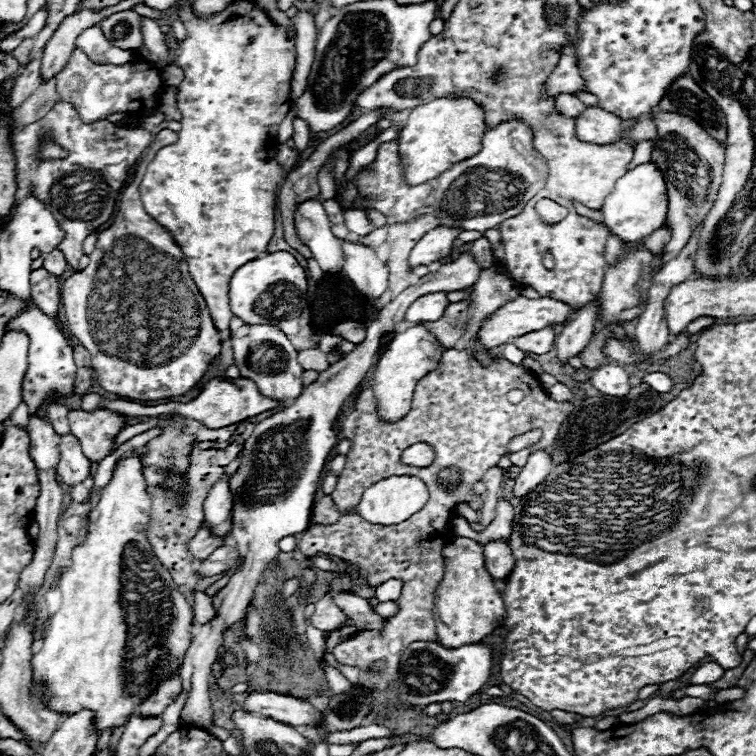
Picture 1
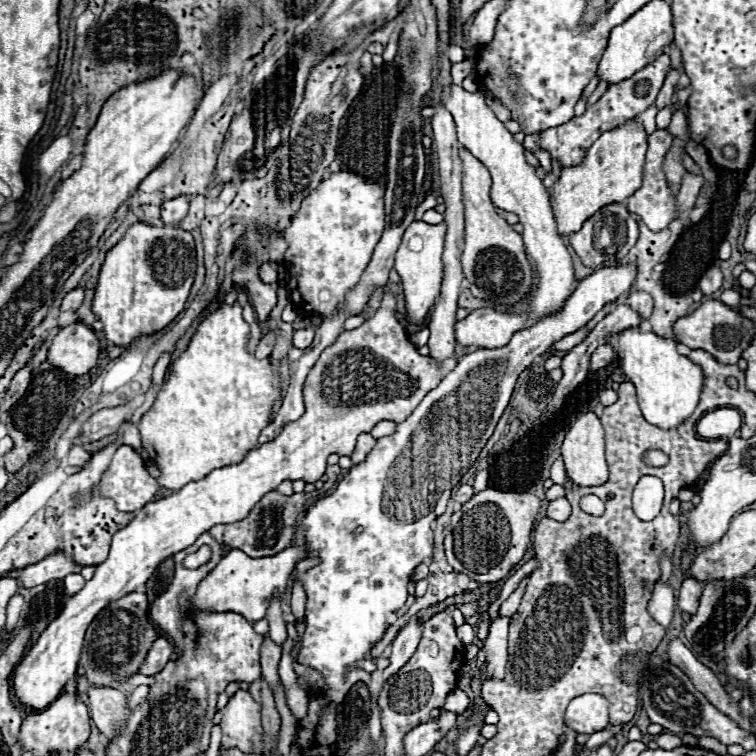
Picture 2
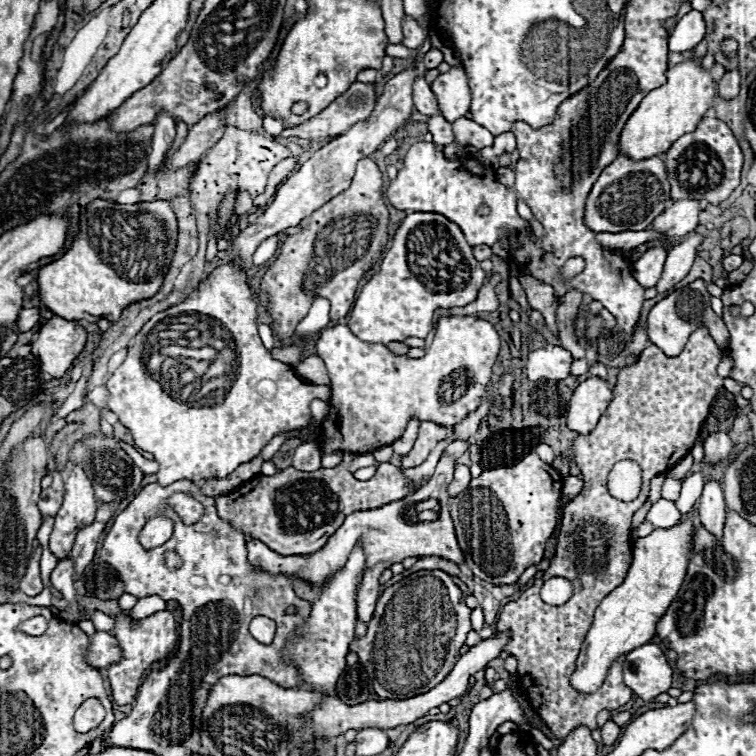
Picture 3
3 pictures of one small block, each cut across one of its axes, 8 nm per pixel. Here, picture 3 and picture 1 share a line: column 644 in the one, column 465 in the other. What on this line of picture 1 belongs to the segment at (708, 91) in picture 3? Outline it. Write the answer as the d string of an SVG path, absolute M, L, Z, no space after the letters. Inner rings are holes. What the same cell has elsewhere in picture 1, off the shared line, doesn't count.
M436 98L424 106L414 108L398 138L402 162L406 166L406 182L416 186L438 178L456 162L474 156L482 148L482 136L486 128L484 110L472 98Z

